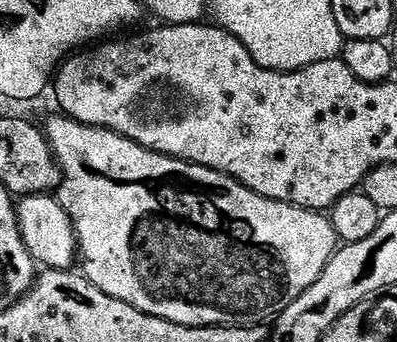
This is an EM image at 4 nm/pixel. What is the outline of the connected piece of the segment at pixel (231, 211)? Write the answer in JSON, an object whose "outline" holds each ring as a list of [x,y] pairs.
{"outline":[[[57,117],[47,120],[44,133],[50,142],[54,159],[62,170],[62,185],[58,187],[56,197],[68,212],[74,230],[78,233],[80,258],[81,261],[86,261],[84,276],[93,286],[100,288],[100,292],[148,316],[163,318],[181,326],[260,326],[269,323],[282,314],[284,308],[288,308],[288,304],[295,302],[305,290],[312,288],[316,280],[320,280],[320,272],[324,272],[328,260],[332,260],[334,253],[340,249],[338,233],[334,231],[334,226],[325,213],[304,210],[300,206],[295,206],[293,202],[277,202],[265,198],[224,172],[216,172],[200,164],[158,154],[155,150],[144,148],[116,132],[99,126],[89,126],[76,121],[75,118]]]}

